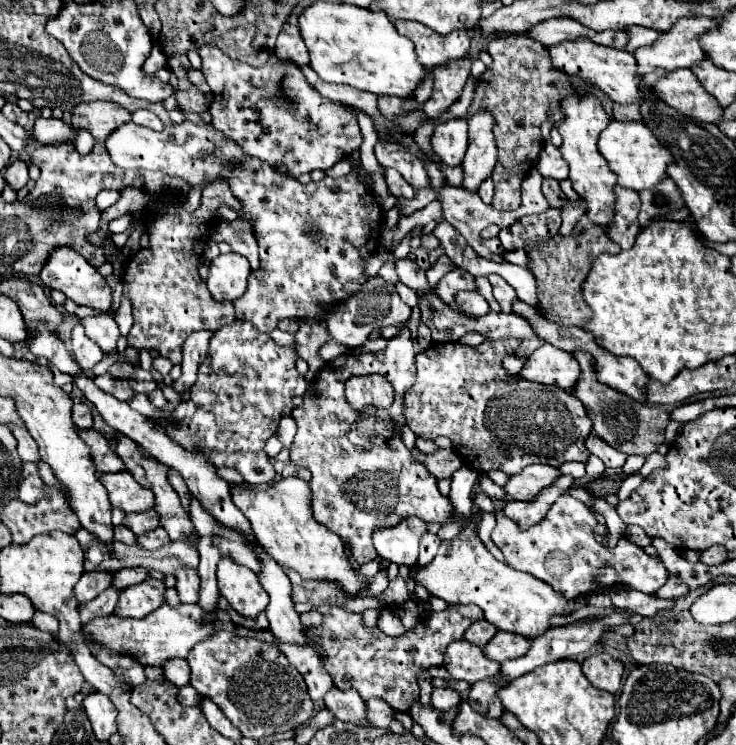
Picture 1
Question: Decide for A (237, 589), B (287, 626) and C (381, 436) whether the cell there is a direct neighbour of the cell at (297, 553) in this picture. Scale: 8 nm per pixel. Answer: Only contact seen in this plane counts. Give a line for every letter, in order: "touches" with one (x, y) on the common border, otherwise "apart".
A: apart
B: touches (274, 559)
C: touches (322, 522)

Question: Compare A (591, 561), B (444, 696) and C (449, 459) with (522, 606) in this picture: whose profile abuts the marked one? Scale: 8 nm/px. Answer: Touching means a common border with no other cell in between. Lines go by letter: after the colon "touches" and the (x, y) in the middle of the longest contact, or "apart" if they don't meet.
A: touches (538, 579)
B: apart
C: apart

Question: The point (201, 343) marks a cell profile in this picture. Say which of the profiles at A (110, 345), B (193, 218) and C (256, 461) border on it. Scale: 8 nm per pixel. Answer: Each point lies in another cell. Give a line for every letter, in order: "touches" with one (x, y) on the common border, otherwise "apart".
A: apart
B: touches (187, 337)
C: touches (203, 361)

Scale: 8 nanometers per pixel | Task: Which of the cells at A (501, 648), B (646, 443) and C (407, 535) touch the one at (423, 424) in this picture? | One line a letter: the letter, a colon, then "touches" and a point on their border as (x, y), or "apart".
A: apart
B: touches (584, 409)
C: apart

